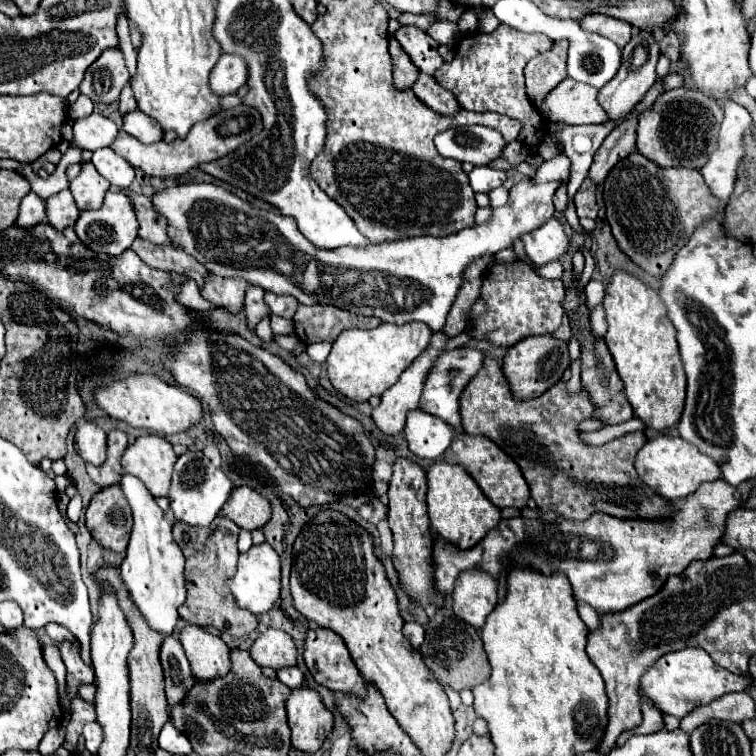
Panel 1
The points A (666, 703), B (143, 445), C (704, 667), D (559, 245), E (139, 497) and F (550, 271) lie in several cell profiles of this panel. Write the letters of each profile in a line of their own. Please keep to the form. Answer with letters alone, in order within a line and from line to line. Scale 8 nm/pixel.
A C
B
D
E
F

